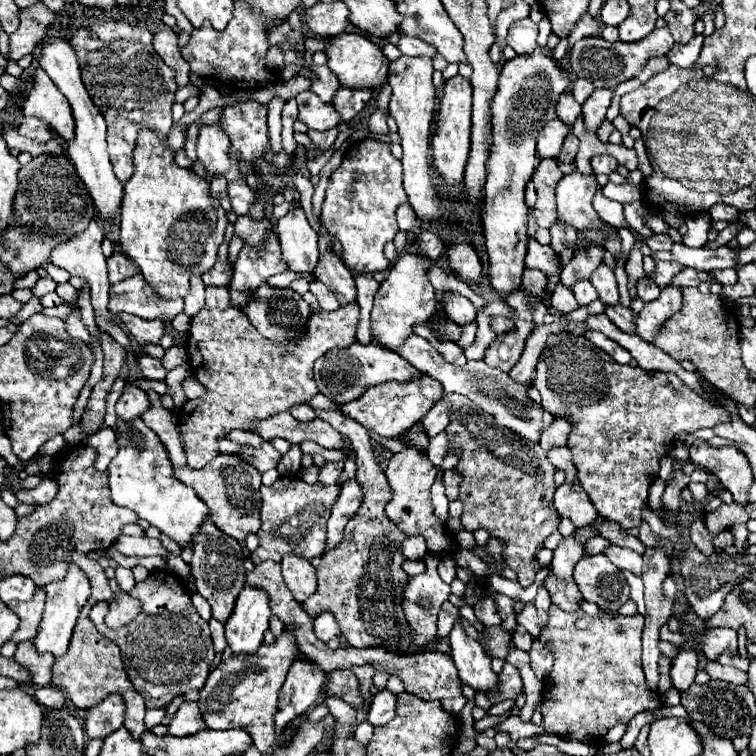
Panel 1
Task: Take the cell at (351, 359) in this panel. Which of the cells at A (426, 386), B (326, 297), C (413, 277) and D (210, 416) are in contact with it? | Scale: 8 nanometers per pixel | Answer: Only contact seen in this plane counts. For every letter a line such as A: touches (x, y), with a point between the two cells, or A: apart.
A: touches (379, 383)
B: apart
C: touches (383, 346)
D: touches (323, 354)

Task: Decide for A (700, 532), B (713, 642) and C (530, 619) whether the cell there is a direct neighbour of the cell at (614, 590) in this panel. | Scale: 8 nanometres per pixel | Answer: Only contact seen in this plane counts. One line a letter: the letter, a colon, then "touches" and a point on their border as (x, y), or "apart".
A: apart
B: apart
C: apart

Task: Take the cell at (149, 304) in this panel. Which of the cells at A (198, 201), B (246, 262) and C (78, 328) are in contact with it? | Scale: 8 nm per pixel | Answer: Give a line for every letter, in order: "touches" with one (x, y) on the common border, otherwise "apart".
A: touches (155, 293)
B: apart
C: apart

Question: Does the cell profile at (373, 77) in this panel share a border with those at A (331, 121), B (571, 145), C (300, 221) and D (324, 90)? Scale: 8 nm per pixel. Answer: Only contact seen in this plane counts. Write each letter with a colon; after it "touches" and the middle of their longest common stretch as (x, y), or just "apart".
A: apart
B: apart
C: apart
D: touches (333, 74)

